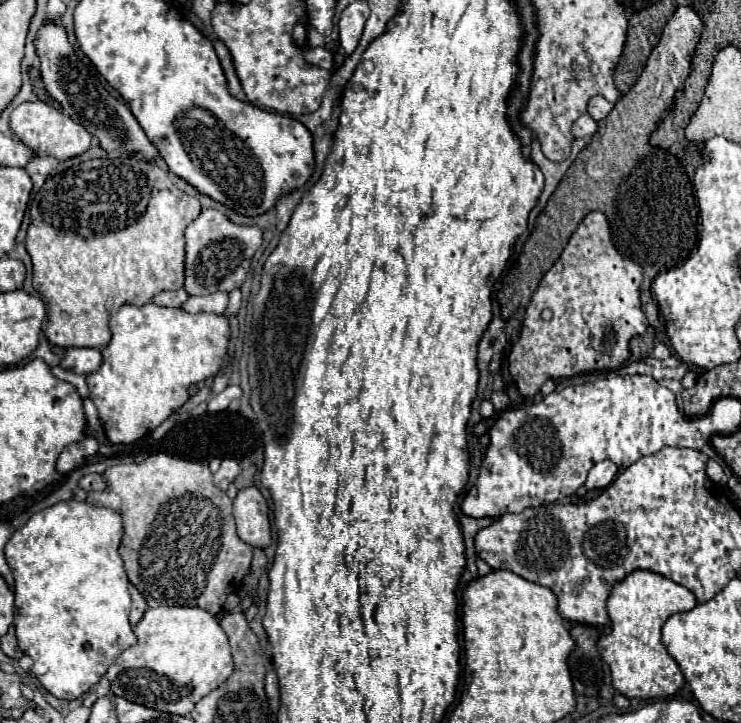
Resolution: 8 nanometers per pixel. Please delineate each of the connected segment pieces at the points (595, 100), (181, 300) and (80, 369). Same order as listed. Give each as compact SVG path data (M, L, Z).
M592 97L588 103L588 115L594 121L602 121L612 109L614 109L614 105L610 101L606 101L604 97Z
M184 289L178 291L162 291L152 297L152 303L162 305L162 307L182 307L188 299L188 293Z
M66 349L60 367L76 375L88 375L96 371L100 363L102 363L102 353L98 349Z

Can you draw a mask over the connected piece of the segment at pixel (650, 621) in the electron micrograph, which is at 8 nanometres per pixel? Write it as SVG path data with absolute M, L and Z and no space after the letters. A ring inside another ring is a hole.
M634 571L624 581L620 581L614 591L608 597L608 615L612 619L612 633L602 637L598 641L598 649L604 657L604 661L610 665L612 673L612 685L616 691L620 691L624 697L632 699L658 699L658 697L674 697L686 683L678 663L668 655L664 643L662 643L662 625L674 615L674 613L686 613L692 611L698 605L692 591L686 587L658 575L652 571Z

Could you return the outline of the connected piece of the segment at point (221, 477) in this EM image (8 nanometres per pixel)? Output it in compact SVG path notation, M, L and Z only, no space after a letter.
M224 459L218 473L214 475L214 485L218 485L222 491L228 489L228 485L236 479L236 475L240 473L240 465L236 459Z

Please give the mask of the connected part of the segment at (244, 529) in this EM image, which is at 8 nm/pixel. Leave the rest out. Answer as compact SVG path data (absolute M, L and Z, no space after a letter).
M246 487L238 491L234 499L234 519L238 537L252 547L270 545L270 517L268 503L258 491L258 487Z

